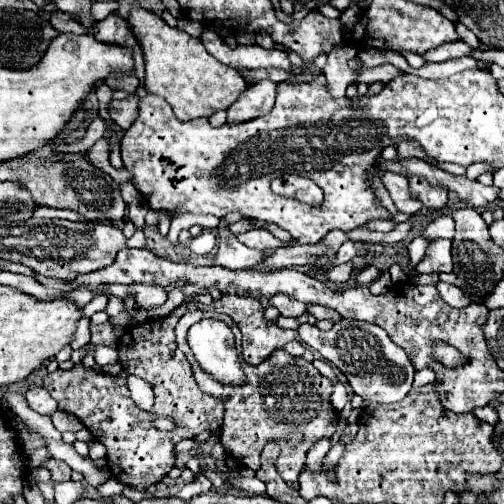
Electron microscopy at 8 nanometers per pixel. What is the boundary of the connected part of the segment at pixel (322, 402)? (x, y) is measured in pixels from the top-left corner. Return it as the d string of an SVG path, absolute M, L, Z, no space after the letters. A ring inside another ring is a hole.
M190 310L186 312L180 322L176 324L176 340L180 350L186 354L186 358L190 360L194 374L196 374L196 382L200 386L202 392L212 394L216 398L222 398L226 412L224 412L224 424L222 424L222 432L220 432L220 442L226 448L226 452L242 466L248 466L252 470L260 468L260 452L264 448L264 444L268 440L276 440L282 446L282 454L276 460L276 468L280 472L280 476L284 478L284 482L292 488L298 488L298 474L304 468L306 462L306 452L312 448L314 442L318 442L320 438L330 438L336 432L336 412L330 404L330 394L332 394L332 384L328 378L324 378L310 362L306 362L304 358L296 358L286 354L284 350L274 350L262 364L258 366L250 366L246 362L242 362L242 370L246 374L246 382L242 386L232 386L232 384L220 384L214 382L210 374L206 374L200 364L196 362L192 350L188 348L186 342L186 334L190 330L192 324L200 322L202 318L212 318L212 320L222 320L224 324L228 324L236 336L236 350L240 348L240 334L238 328L234 326L234 322L230 320L230 316L226 314L218 314L214 310ZM292 424L296 426L296 430L302 434L302 444L298 444L296 448L288 446L286 438L288 438L288 428L292 430Z

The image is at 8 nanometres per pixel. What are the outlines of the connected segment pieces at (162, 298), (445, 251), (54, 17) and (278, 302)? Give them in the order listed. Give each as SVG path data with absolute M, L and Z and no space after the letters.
M108 284L108 292L118 298L119 292L126 292L123 295L125 298L128 294L132 294L134 300L136 300L136 306L144 308L144 310L148 310L152 306L160 306L160 304L166 302L166 290L162 286Z
M434 240L430 242L426 256L416 266L418 274L440 274L452 272L452 254L450 254L450 240Z
M59 10L53 12L50 17L50 24L60 33L73 33L82 35L87 32L87 27L72 20L72 18Z
M284 294L272 296L270 298L270 304L274 304L280 310L282 316L294 316L294 318L298 318L298 316L302 316L306 312L306 304L294 300L294 298L288 298Z

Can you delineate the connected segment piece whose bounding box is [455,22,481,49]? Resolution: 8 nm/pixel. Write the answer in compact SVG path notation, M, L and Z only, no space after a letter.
M457 22L455 26L461 41L466 42L473 49L480 48L480 40L478 40L478 37L472 31L468 30L468 28L466 28L463 24L460 24L460 22Z

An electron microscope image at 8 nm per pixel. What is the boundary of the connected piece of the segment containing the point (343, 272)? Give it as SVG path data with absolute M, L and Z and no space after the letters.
M352 262L340 264L340 266L332 268L332 270L328 270L328 280L330 280L330 282L334 282L334 284L344 284L344 282L348 282L348 280L350 280L352 270L354 270Z

